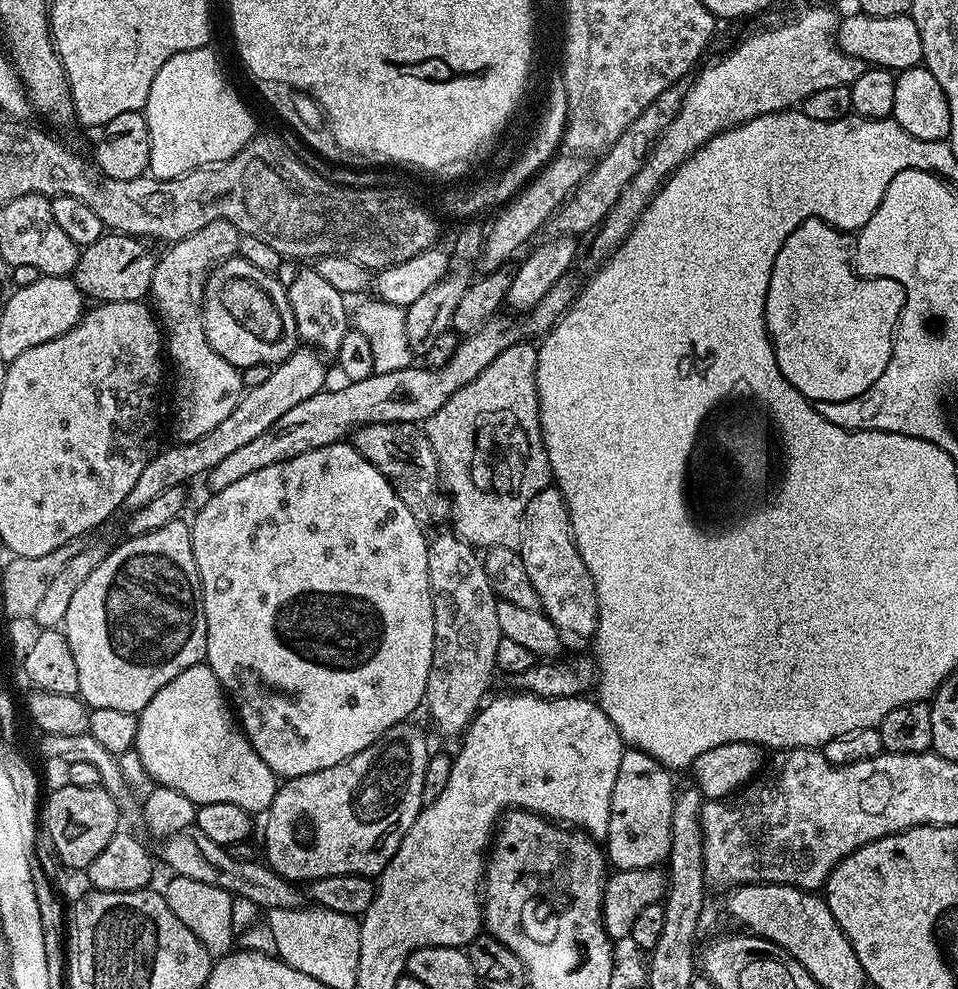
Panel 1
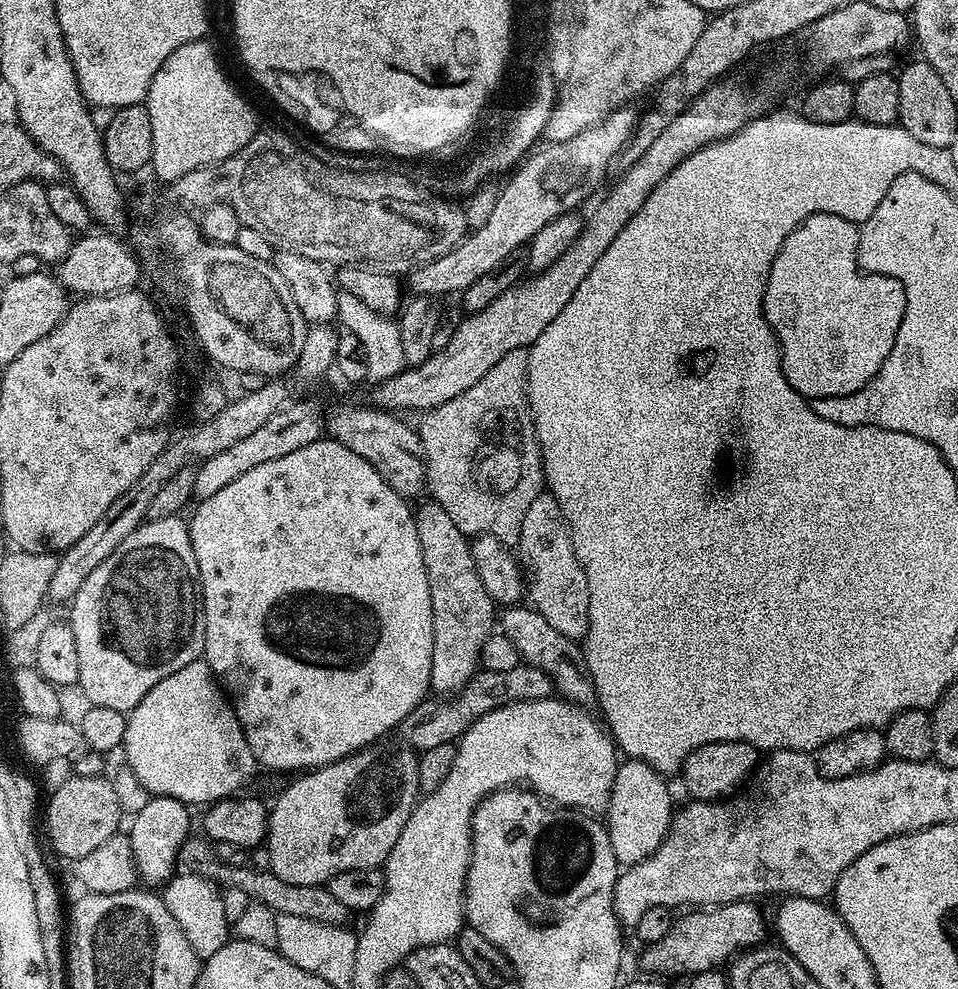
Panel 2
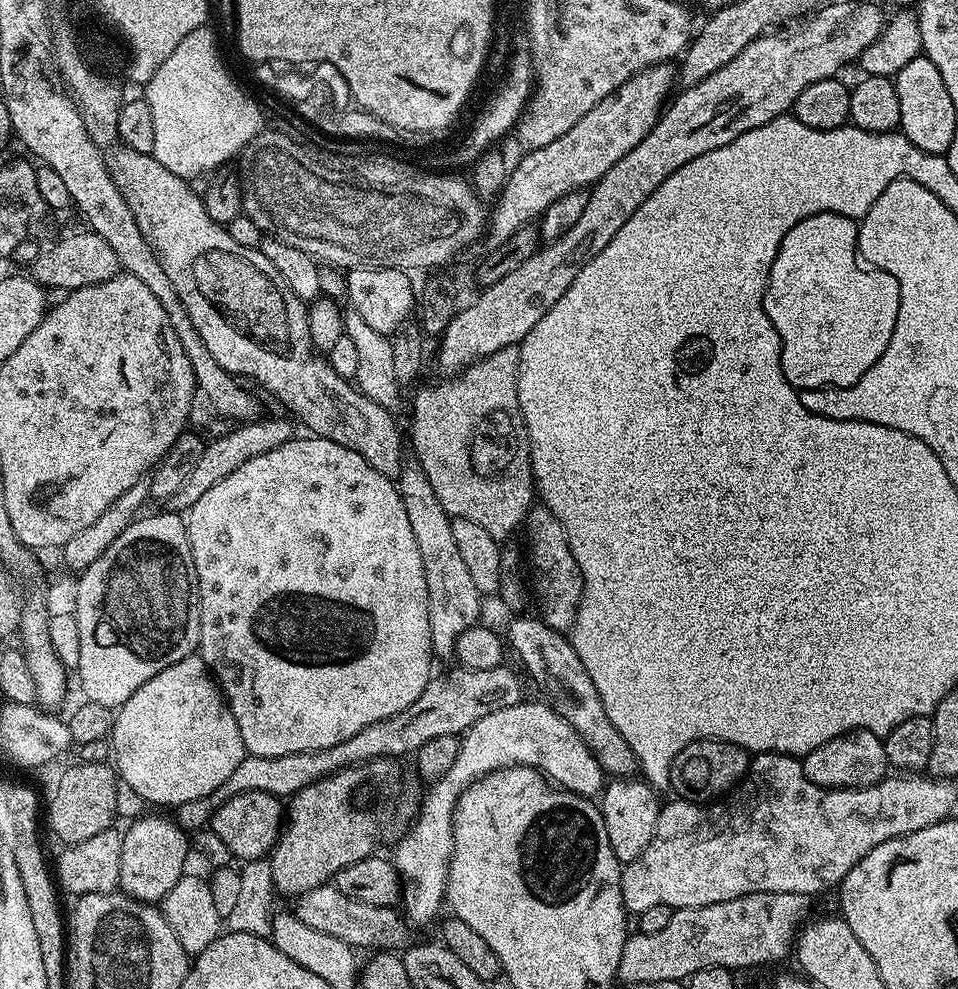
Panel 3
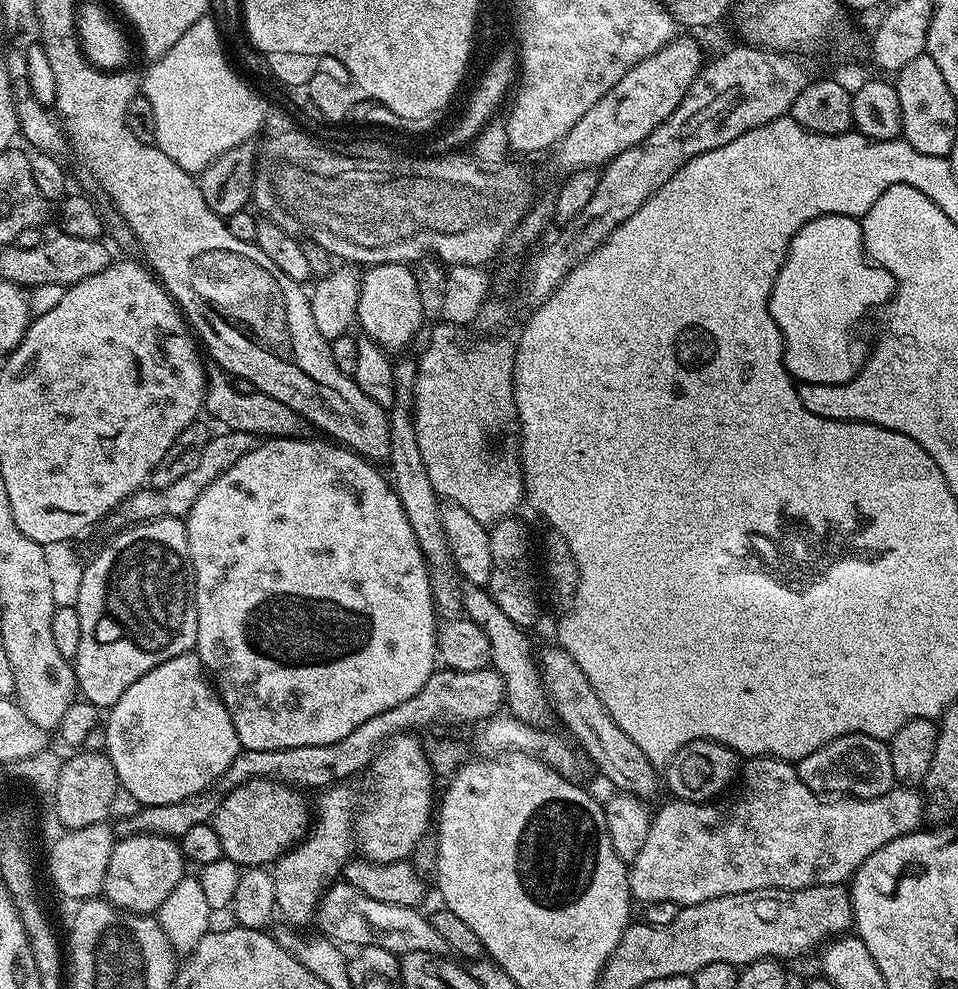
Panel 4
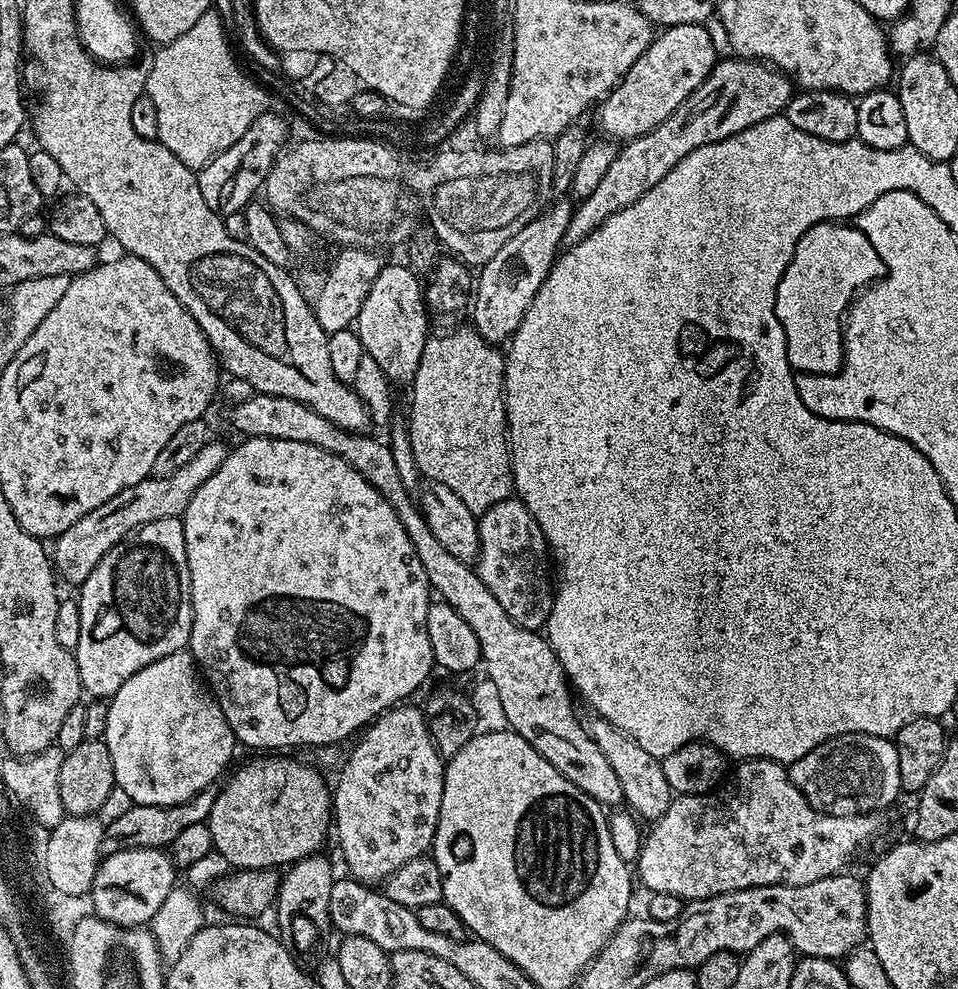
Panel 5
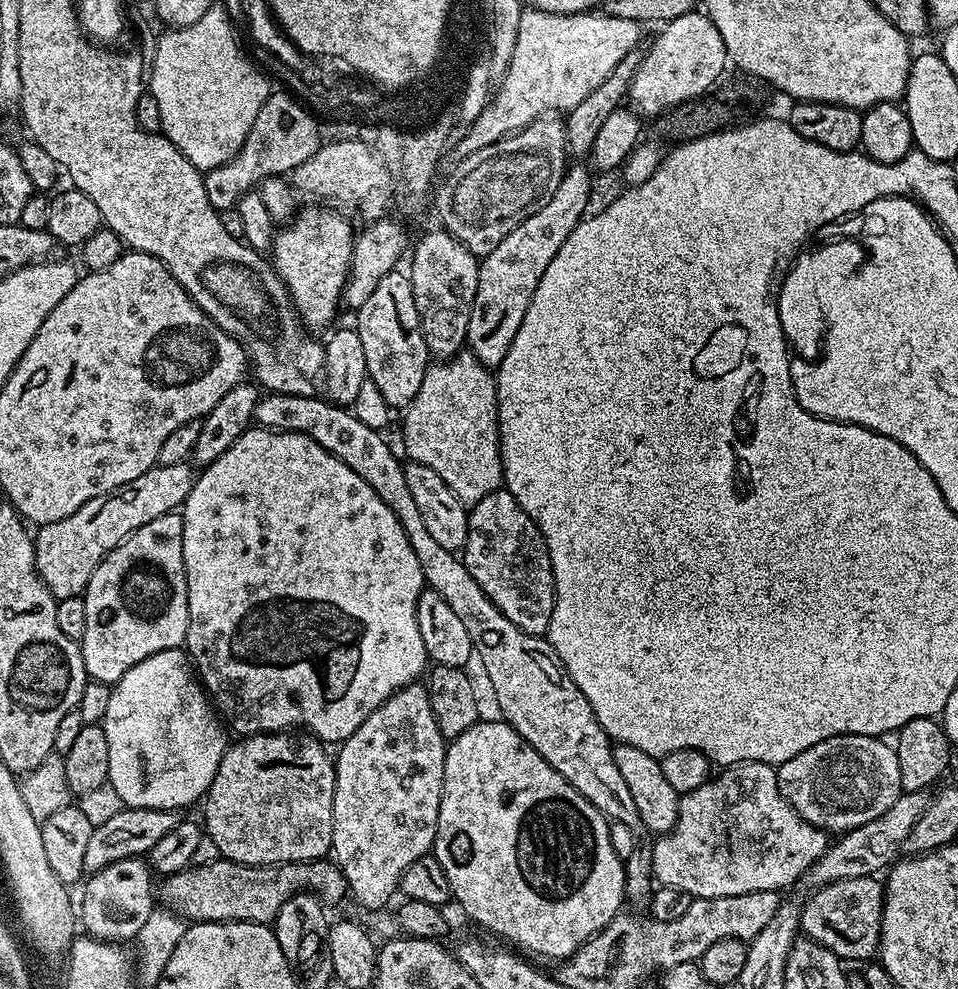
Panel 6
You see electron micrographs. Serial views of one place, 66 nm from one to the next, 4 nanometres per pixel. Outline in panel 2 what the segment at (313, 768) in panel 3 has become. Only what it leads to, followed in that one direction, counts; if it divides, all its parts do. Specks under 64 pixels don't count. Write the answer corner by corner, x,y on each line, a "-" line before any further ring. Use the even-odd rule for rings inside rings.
520,662
512,670
477,671
476,675
463,692
455,698
428,698
420,704
408,717
400,723
399,735
403,743
413,750
425,752
430,746
442,746
459,741
471,724
490,710
501,708
507,704
530,702
531,700
547,700
553,695
552,679
546,670
538,670
538,666

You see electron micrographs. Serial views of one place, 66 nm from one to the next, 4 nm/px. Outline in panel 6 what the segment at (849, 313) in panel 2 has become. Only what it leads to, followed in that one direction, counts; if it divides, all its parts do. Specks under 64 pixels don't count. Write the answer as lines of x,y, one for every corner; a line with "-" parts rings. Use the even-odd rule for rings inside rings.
856,238
832,240
829,244
810,248
801,251
793,260
792,267
788,269
778,288
780,325
789,349
795,355
797,352
800,360
816,360
821,355
826,328
824,322
826,298
839,293
844,281
850,279
863,266
866,259
866,249

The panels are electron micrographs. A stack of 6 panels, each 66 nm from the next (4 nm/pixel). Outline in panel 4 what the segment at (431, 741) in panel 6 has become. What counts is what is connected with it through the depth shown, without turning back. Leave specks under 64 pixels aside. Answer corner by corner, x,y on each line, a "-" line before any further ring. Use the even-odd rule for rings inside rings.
412,734
393,736
387,744
376,753
376,759
368,765
368,789
364,797
359,797
358,811
354,816
354,844
363,859
372,861
373,864
389,864
399,860
409,859
412,851
424,840
424,835
429,835
434,824
434,800
432,795
436,792
437,777
432,774
432,767
428,761
425,745
416,741

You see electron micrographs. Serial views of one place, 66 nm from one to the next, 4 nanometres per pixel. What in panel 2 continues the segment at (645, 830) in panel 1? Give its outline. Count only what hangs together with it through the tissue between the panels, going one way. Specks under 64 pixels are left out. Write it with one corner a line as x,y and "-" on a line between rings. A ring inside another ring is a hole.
628,758
617,767
606,809
606,827
610,834
610,846
614,846
614,854
621,865
642,862
658,850
667,836
670,823
668,803
672,800
668,784
665,777
641,760

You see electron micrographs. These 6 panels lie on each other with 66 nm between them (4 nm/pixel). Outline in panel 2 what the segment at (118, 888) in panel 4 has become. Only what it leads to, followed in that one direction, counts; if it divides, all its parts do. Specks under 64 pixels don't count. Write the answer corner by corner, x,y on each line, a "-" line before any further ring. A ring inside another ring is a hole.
152,796
146,806
131,817
132,832
127,833
128,841
134,854
136,875
145,885
163,886
172,879
178,868
180,851
188,839
192,828
192,816
189,805
178,798
-
176,868
176,869
175,869

